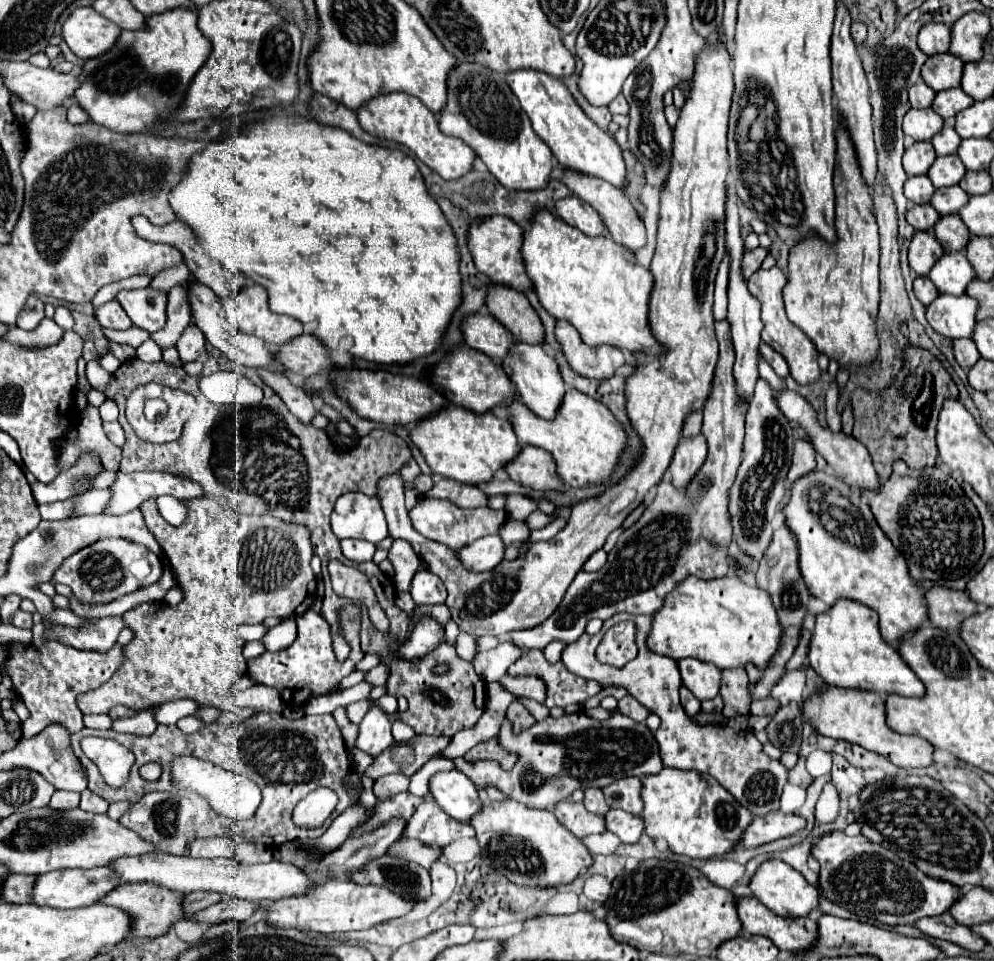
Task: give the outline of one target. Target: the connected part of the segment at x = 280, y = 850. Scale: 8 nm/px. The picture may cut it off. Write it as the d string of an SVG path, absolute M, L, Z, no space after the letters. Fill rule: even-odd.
M392 817L386 825L378 827L378 829L372 829L372 831L366 831L362 833L360 837L350 837L342 843L340 849L336 849L334 853L326 855L322 861L308 861L304 853L296 853L294 851L294 845L292 843L284 843L280 847L274 849L274 859L282 861L282 863L294 863L302 869L306 869L306 873L310 877L316 877L316 881L330 881L330 879L348 879L348 869L358 869L360 865L364 865L364 861L372 861L372 857L380 857L388 851L388 847L402 835L406 827L406 821L402 817Z

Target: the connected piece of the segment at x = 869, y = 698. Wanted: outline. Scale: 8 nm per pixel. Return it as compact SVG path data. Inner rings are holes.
M828 687L824 693L814 693L810 699L806 699L802 705L802 711L818 733L832 739L844 739L848 743L874 751L890 759L896 767L912 769L912 767L930 767L934 763L932 759L934 747L928 741L924 741L922 737L900 735L886 725L886 697L884 695Z

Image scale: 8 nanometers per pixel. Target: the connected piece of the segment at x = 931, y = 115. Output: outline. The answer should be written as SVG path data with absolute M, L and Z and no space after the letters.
M910 109L904 115L904 133L914 141L930 141L944 125L944 119L932 109Z

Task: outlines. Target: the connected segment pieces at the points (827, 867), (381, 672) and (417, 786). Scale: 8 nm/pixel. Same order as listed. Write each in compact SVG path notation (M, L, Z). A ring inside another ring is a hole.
M842 831L828 833L812 847L812 855L822 865L822 893L832 903L856 913L864 923L888 927L912 925L922 917L946 913L956 903L956 897L962 895L960 887L924 875L910 861L904 861L890 849L868 841L864 835L850 837Z
M380 663L370 673L366 673L366 681L370 681L372 685L384 685L388 681L388 675L390 675L390 669L384 663Z
M431 759L410 778L408 791L416 796L424 797L428 793L428 781L432 775L439 771L450 771L454 768L451 760Z

